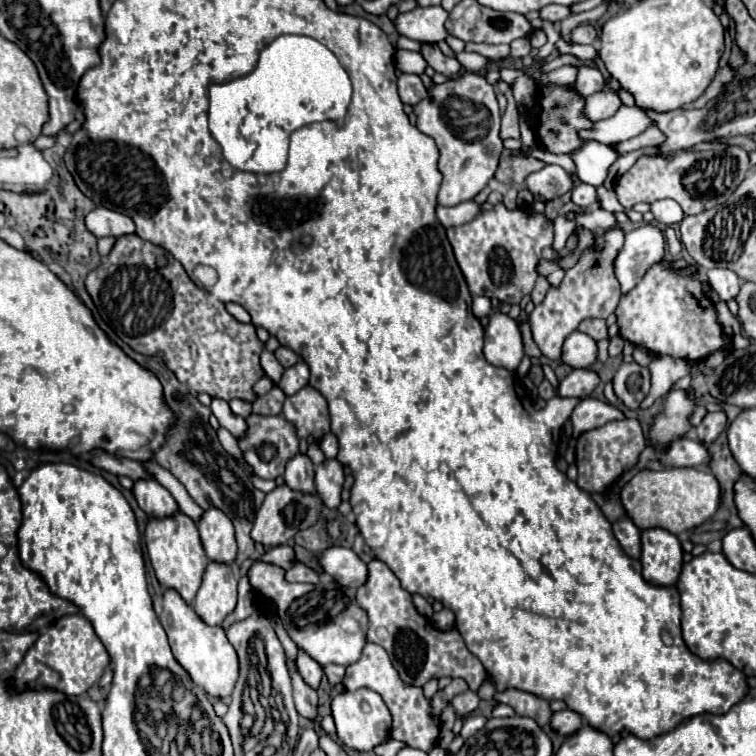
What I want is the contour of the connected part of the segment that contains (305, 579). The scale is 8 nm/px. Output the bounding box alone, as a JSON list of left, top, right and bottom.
[285,563,319,583]

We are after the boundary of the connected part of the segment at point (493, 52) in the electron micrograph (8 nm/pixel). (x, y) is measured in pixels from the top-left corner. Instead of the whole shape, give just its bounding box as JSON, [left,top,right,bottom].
[465,43,509,61]

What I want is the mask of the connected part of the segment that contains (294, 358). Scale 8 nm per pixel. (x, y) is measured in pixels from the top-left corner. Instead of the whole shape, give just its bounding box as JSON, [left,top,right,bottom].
[275,347,299,367]

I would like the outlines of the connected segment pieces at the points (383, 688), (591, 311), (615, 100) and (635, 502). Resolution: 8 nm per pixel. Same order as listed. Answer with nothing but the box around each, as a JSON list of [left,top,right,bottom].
[[343,643,439,753],[529,227,625,361],[587,91,621,121],[621,467,719,535]]

